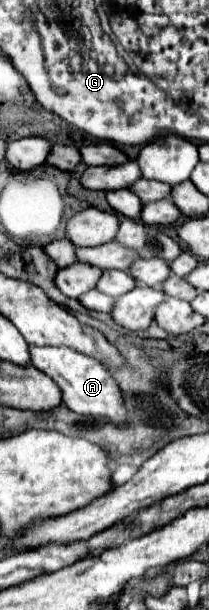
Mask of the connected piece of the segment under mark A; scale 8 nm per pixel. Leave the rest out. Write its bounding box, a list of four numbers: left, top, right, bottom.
[29,346,125,422]

